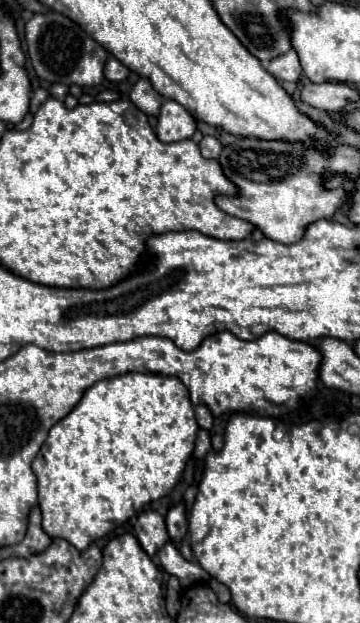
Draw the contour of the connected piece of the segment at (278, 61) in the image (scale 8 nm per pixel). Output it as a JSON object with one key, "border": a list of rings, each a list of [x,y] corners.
{"border":[[[290,49],[284,55],[278,55],[276,59],[272,59],[268,65],[268,71],[280,81],[298,81],[302,67],[300,67],[298,55],[294,53],[294,49]]]}

